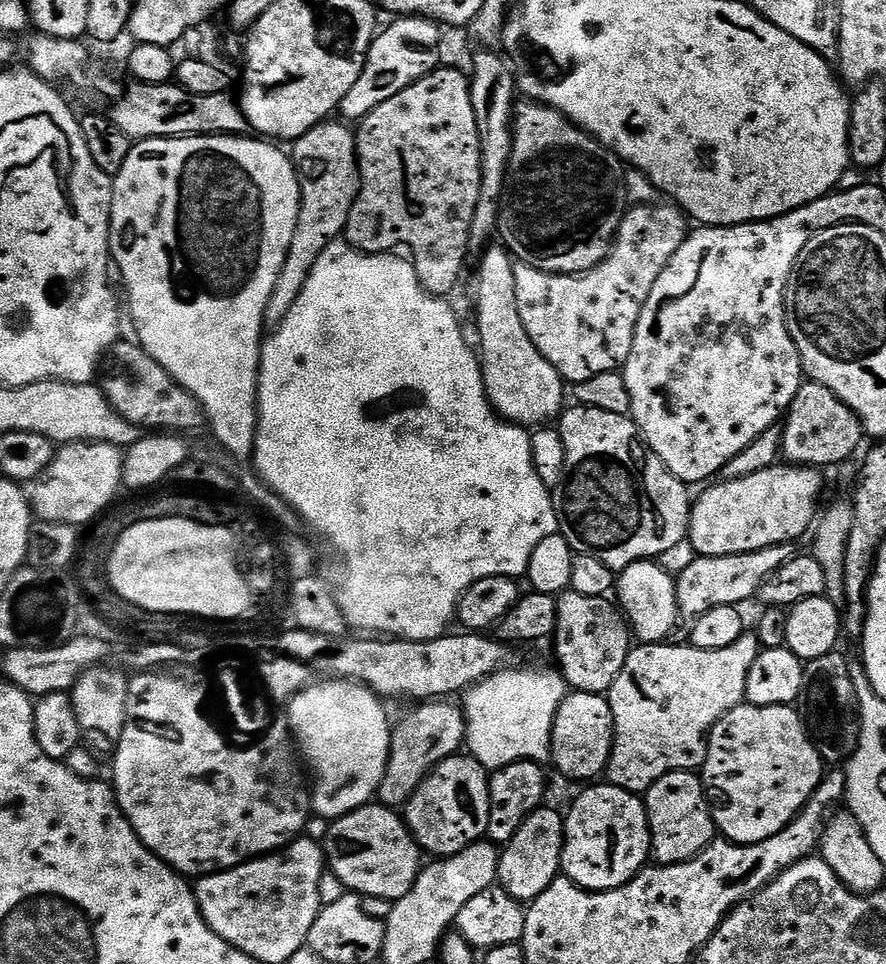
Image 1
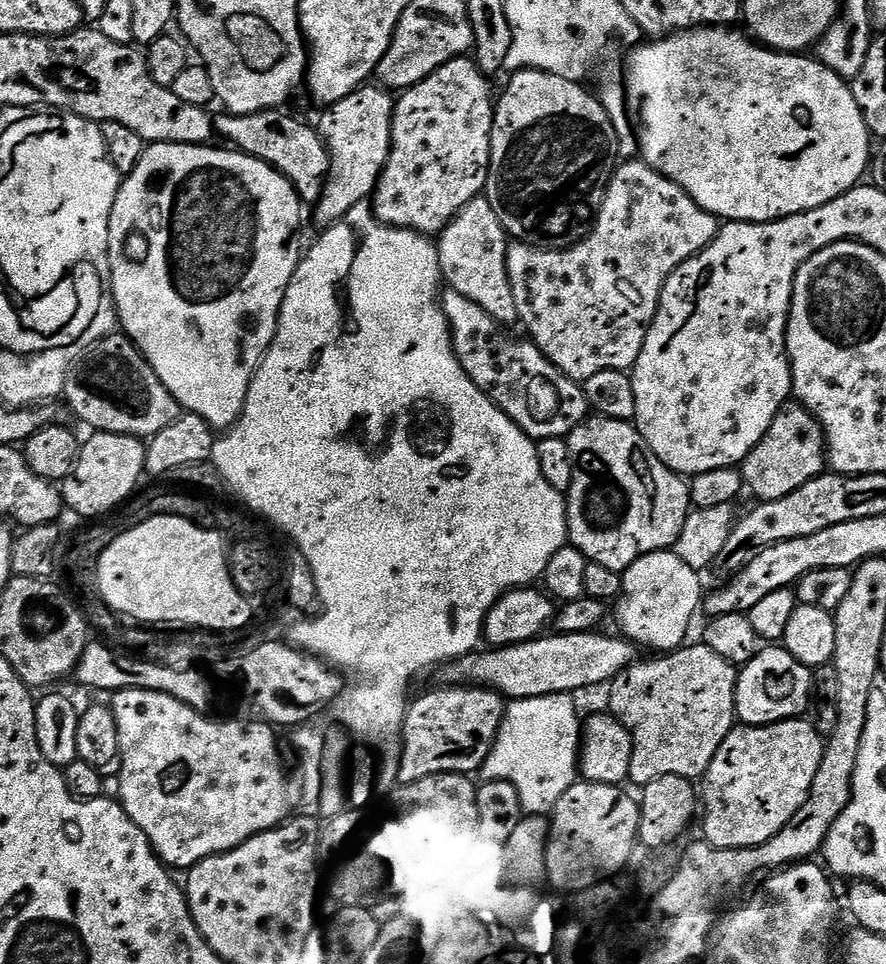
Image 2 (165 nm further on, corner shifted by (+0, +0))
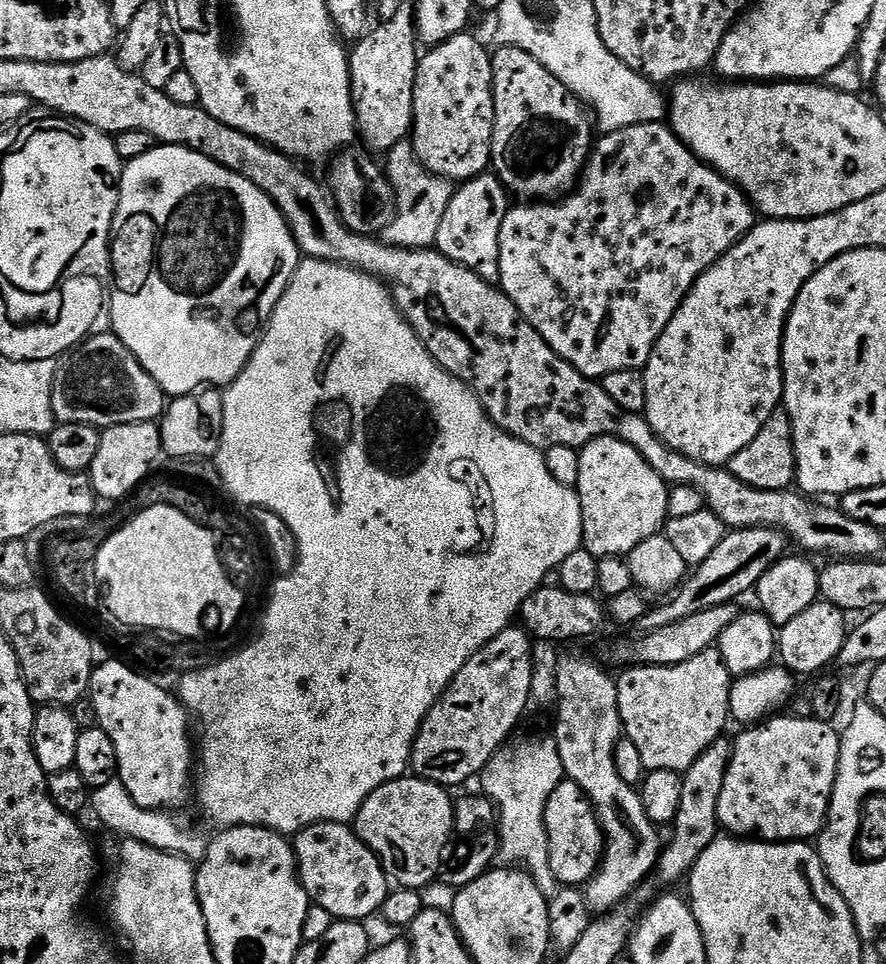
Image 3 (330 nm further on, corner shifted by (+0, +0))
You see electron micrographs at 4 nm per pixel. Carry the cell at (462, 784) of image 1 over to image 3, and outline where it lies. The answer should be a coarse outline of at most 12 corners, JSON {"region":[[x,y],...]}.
{"region":[[445,785],[371,792],[356,833],[399,887],[424,890],[454,840]]}

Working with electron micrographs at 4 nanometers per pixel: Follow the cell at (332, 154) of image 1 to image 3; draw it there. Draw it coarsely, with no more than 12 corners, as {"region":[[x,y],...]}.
{"region":[[398,5],[355,41],[359,135],[387,154],[412,131],[418,37]]}

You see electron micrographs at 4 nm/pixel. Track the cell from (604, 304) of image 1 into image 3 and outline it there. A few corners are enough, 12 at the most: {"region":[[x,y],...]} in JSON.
{"region":[[667,123],[509,207],[499,289],[583,376],[643,369],[758,222]]}

